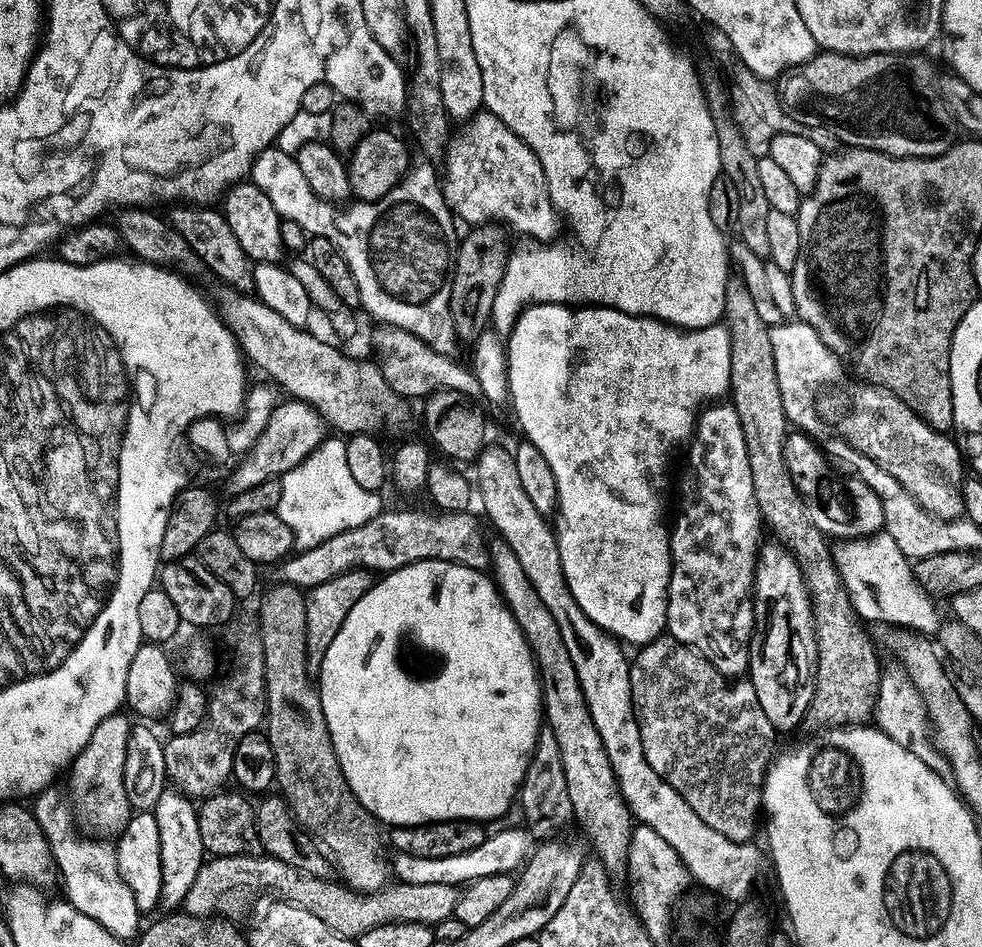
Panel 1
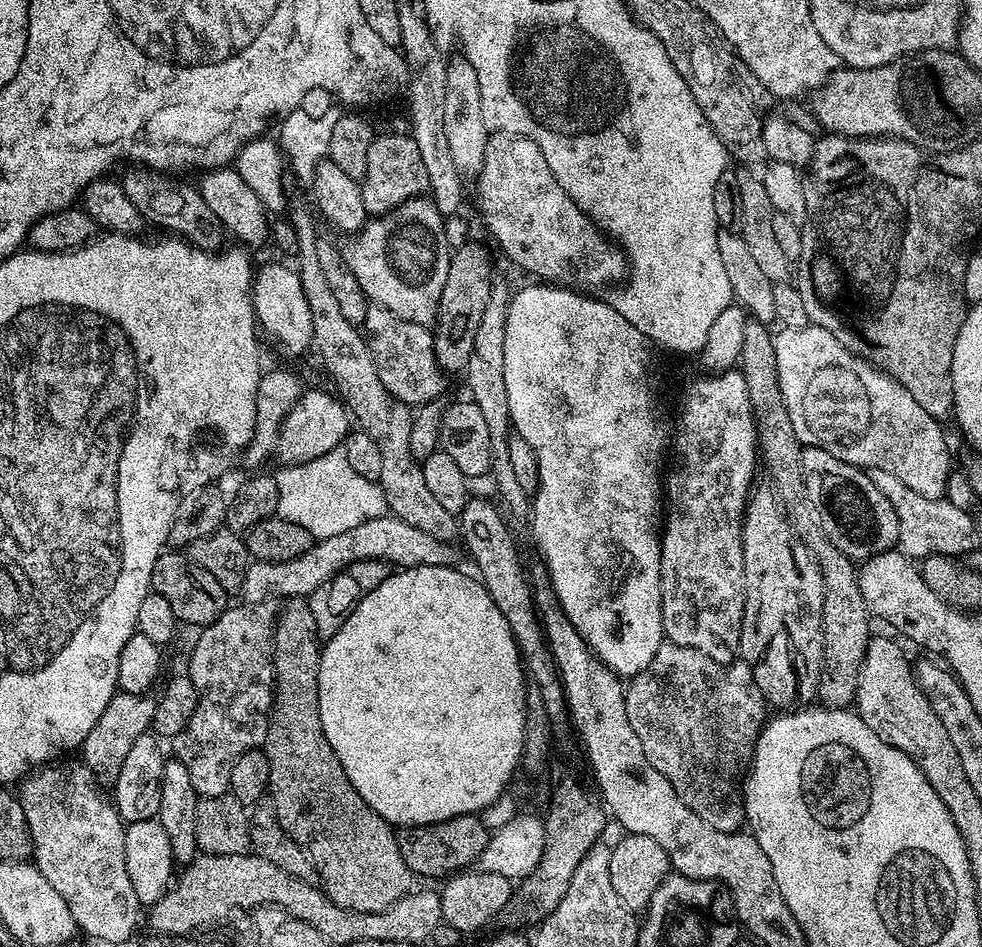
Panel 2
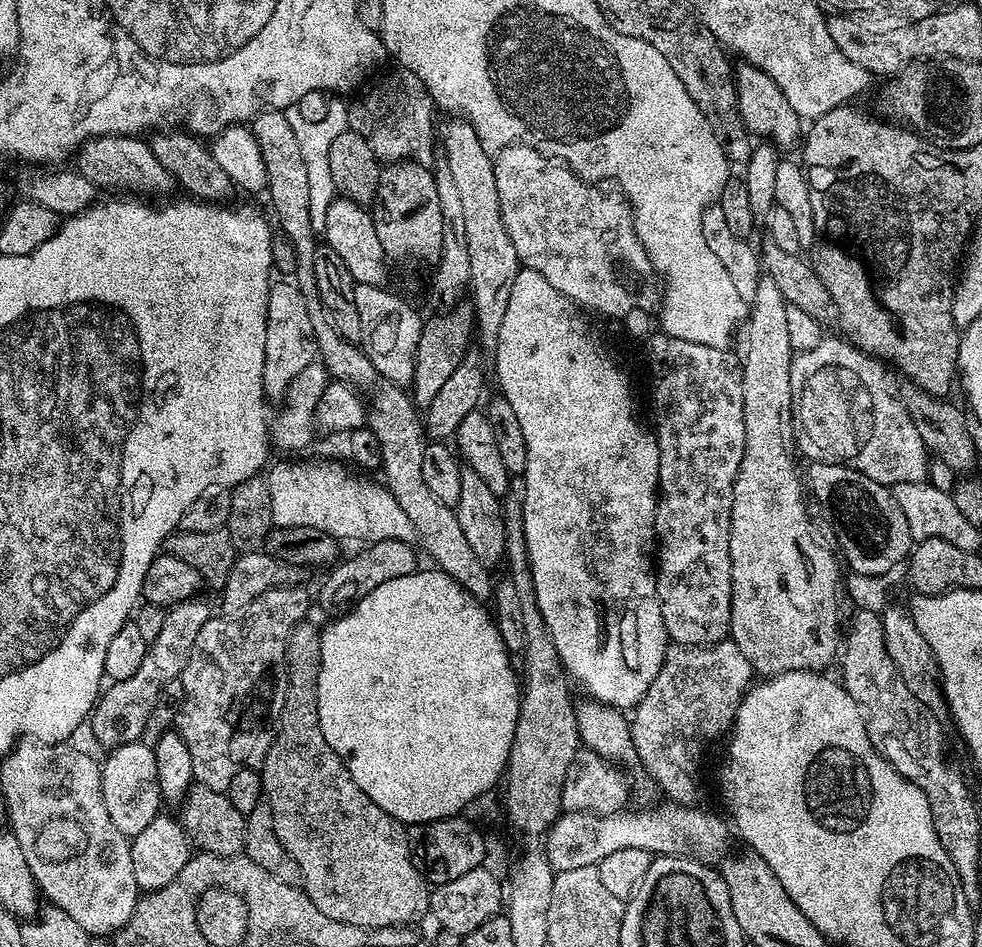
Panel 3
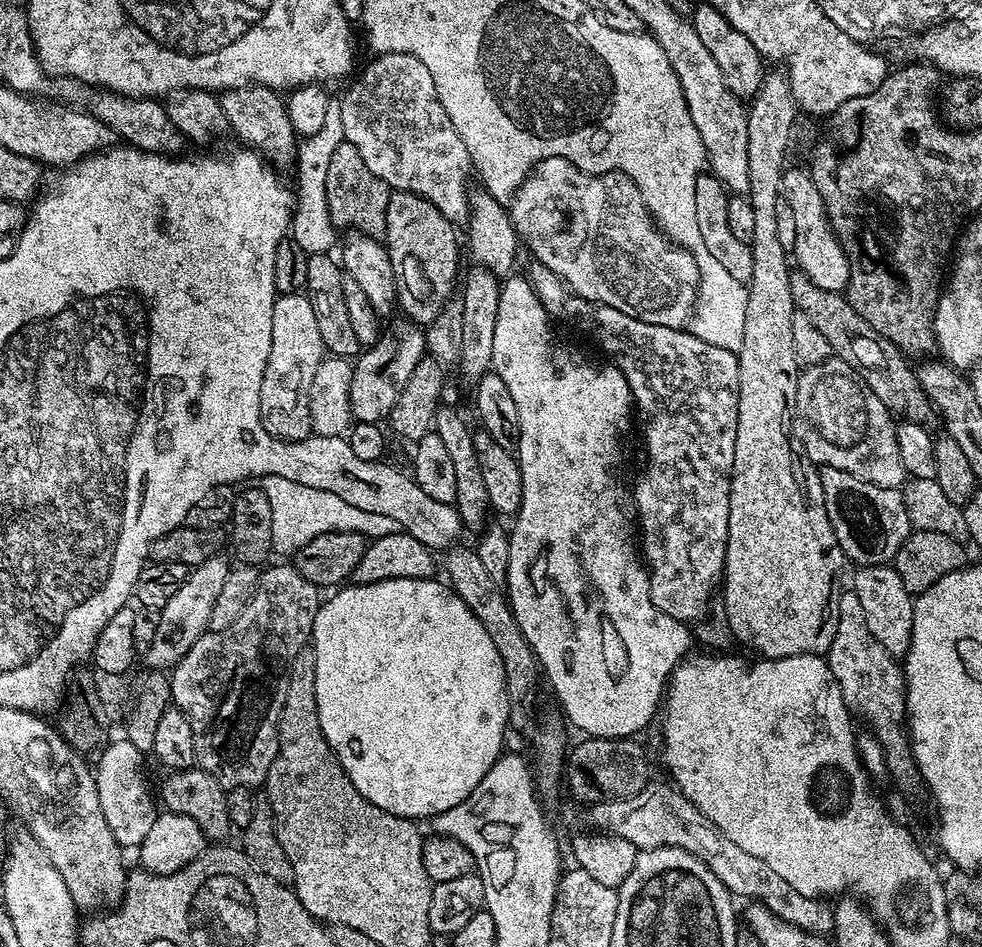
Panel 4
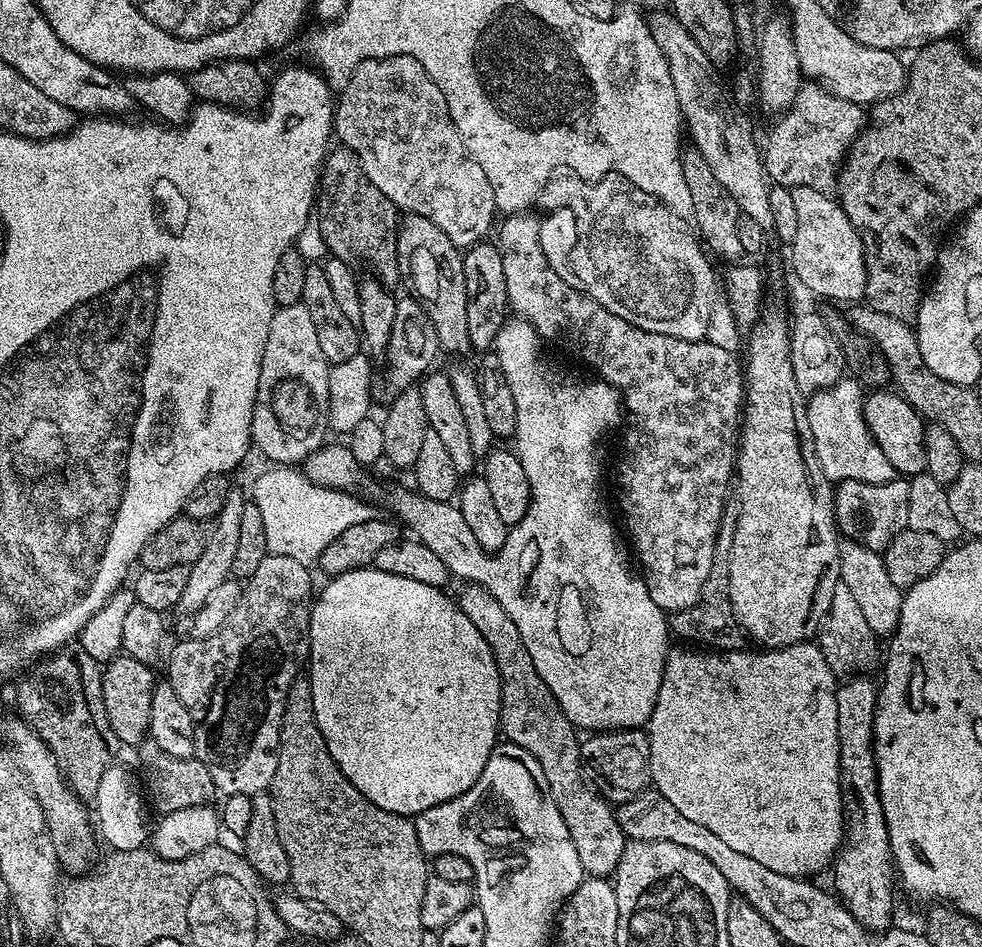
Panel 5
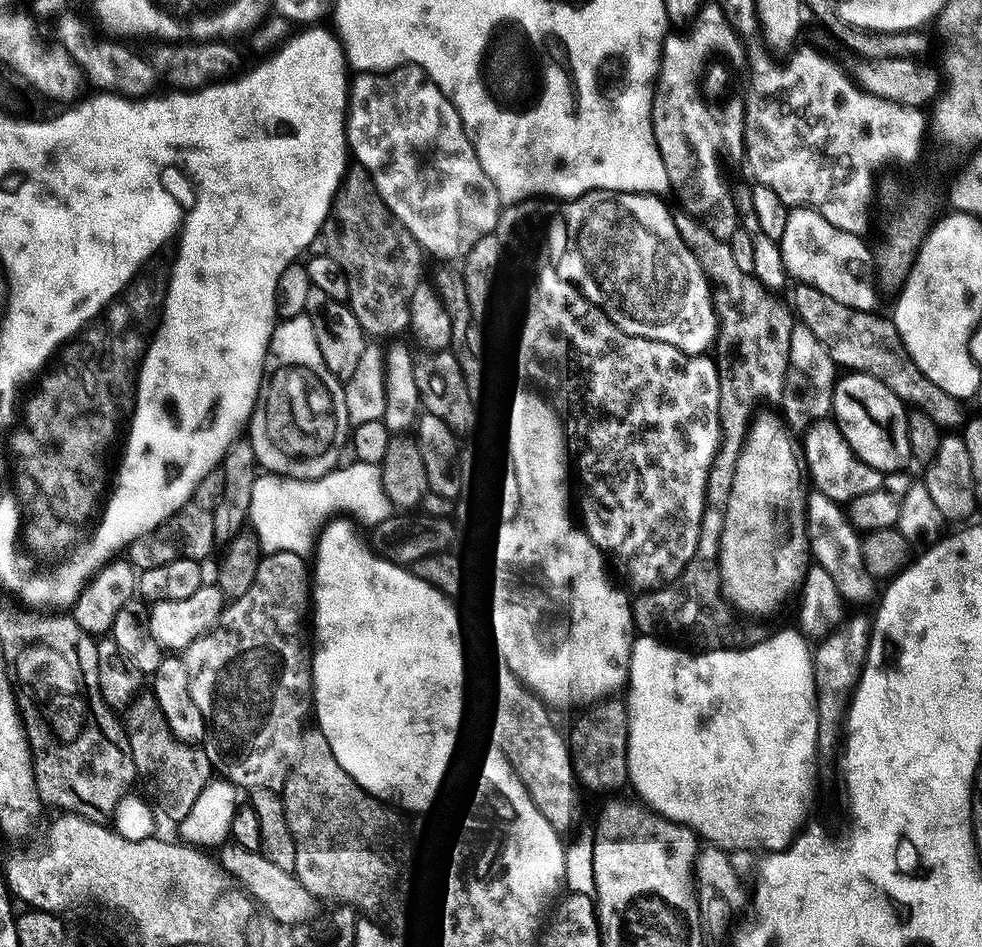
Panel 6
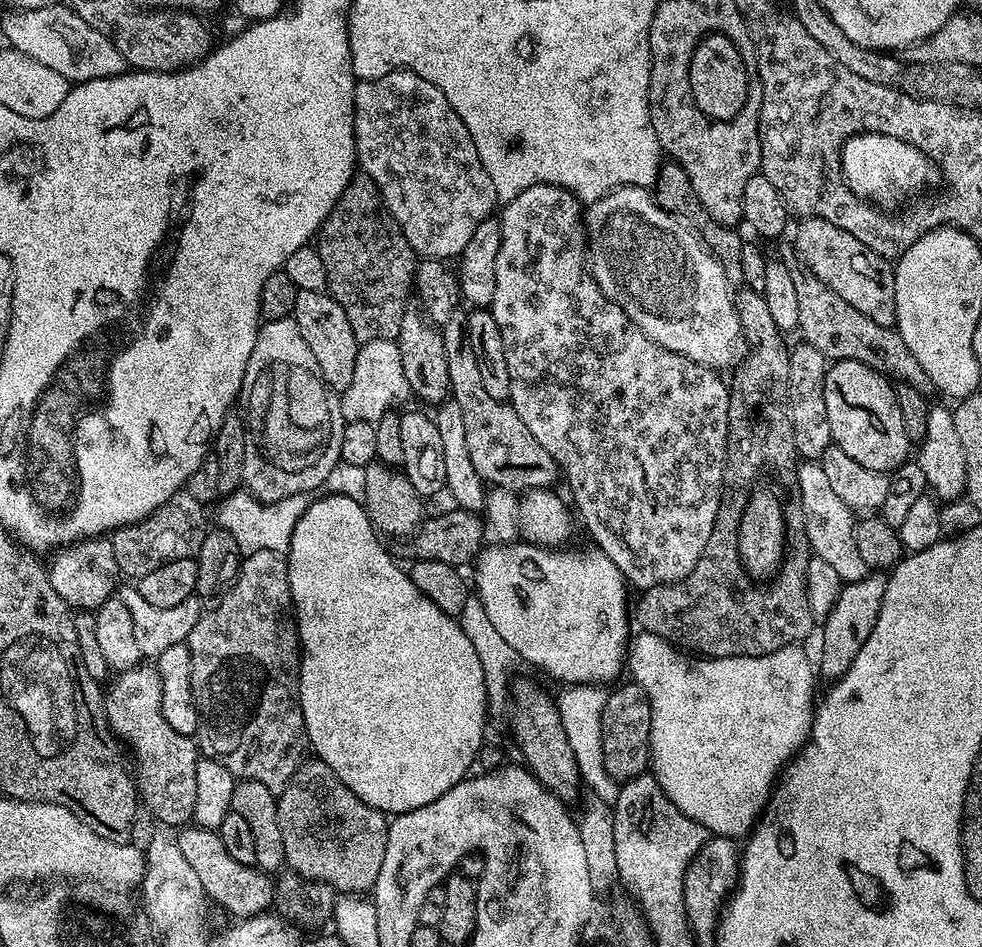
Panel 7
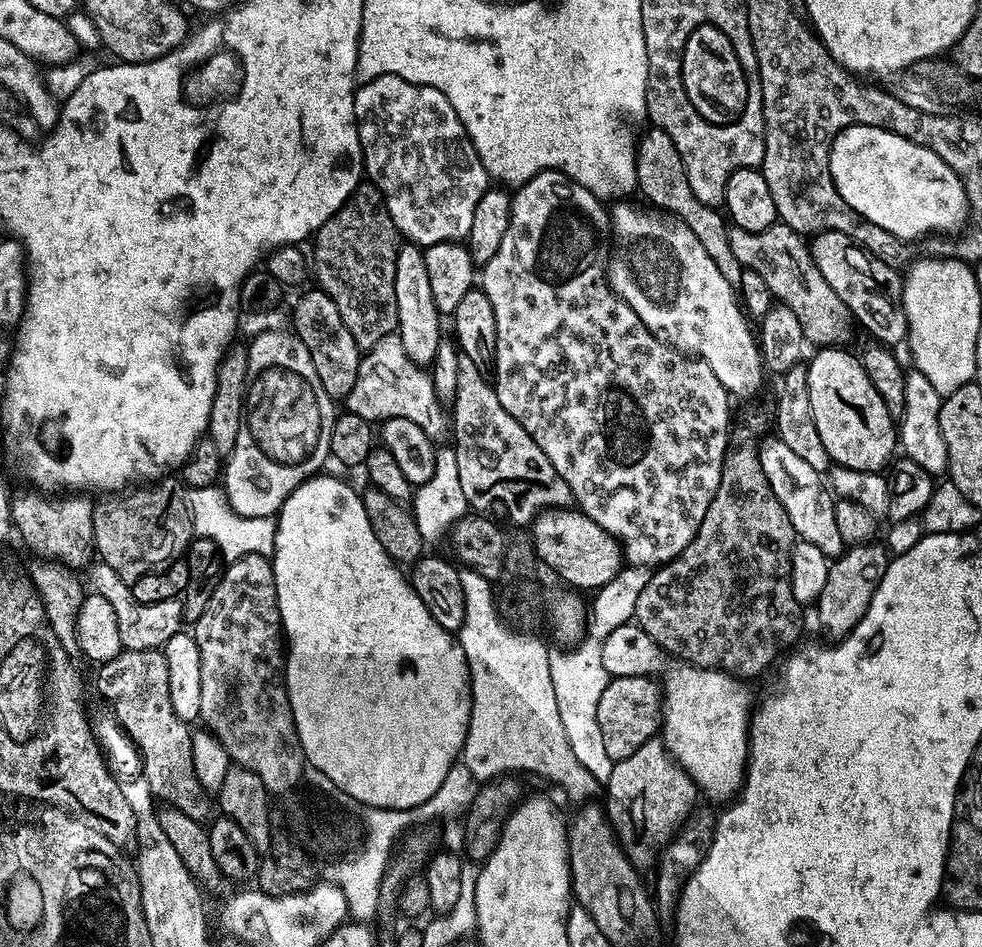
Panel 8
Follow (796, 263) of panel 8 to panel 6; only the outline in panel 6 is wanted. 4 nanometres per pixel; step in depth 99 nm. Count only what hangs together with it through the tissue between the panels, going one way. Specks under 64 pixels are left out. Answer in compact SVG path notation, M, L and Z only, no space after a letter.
M797 283L795 287L794 312L799 323L807 325L815 336L822 337L836 365L844 370L865 372L878 378L883 384L890 386L890 390L894 390L894 394L898 394L898 398L904 401L905 405L929 416L941 430L956 430L956 427L959 429L965 423L965 405L958 398L946 394L946 390L942 390L942 386L934 386L934 382L930 382L930 378L926 378L926 374L922 374L922 370L918 370L918 366L910 358L908 351L904 349L904 340L900 336L900 331L887 315L880 316L881 314L876 312L863 312L854 310L850 306L842 306L842 302L834 302L834 298L826 298L826 294L822 294L809 284Z

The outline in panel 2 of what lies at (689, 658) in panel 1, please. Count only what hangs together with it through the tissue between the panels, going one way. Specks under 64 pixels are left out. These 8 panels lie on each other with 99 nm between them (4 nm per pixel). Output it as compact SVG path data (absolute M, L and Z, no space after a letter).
M663 642L649 665L627 681L624 701L626 718L630 718L634 734L638 734L638 742L642 742L642 754L674 786L681 802L714 830L741 831L745 823L742 781L752 763L756 739L766 723L766 701L754 682L752 665L719 664L690 646Z

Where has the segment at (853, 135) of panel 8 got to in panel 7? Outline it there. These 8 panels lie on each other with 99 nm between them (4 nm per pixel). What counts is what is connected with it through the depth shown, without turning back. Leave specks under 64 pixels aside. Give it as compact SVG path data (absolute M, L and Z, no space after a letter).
M880 132L852 136L841 148L842 175L860 199L884 208L904 201L939 179L939 169L911 143Z

